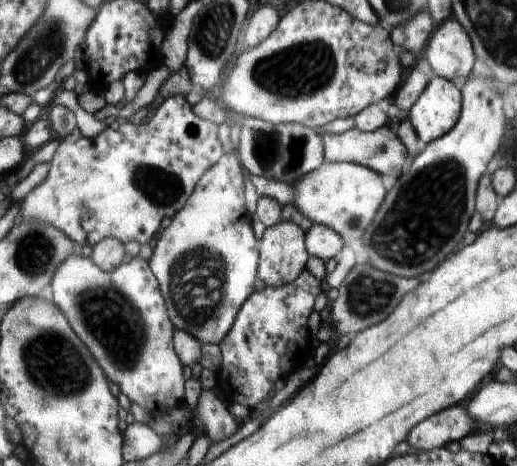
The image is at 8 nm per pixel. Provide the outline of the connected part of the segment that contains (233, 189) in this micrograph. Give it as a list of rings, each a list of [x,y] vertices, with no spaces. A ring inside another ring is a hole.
[[[226,152],[220,164],[204,174],[184,210],[180,210],[178,216],[172,218],[170,228],[166,228],[162,236],[158,236],[158,240],[154,242],[152,258],[148,260],[152,264],[152,272],[160,280],[160,290],[164,292],[164,298],[168,302],[168,312],[172,322],[176,324],[176,330],[190,332],[202,344],[220,346],[236,326],[236,318],[240,316],[244,304],[260,288],[260,240],[254,236],[252,228],[256,216],[248,214],[246,208],[244,182],[246,168],[240,162],[240,156],[236,152]]]

